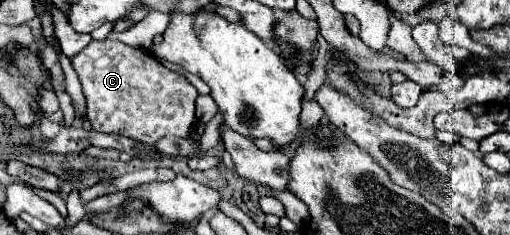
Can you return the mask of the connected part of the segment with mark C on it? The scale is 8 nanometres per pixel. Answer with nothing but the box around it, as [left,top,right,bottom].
[71,40,197,144]

